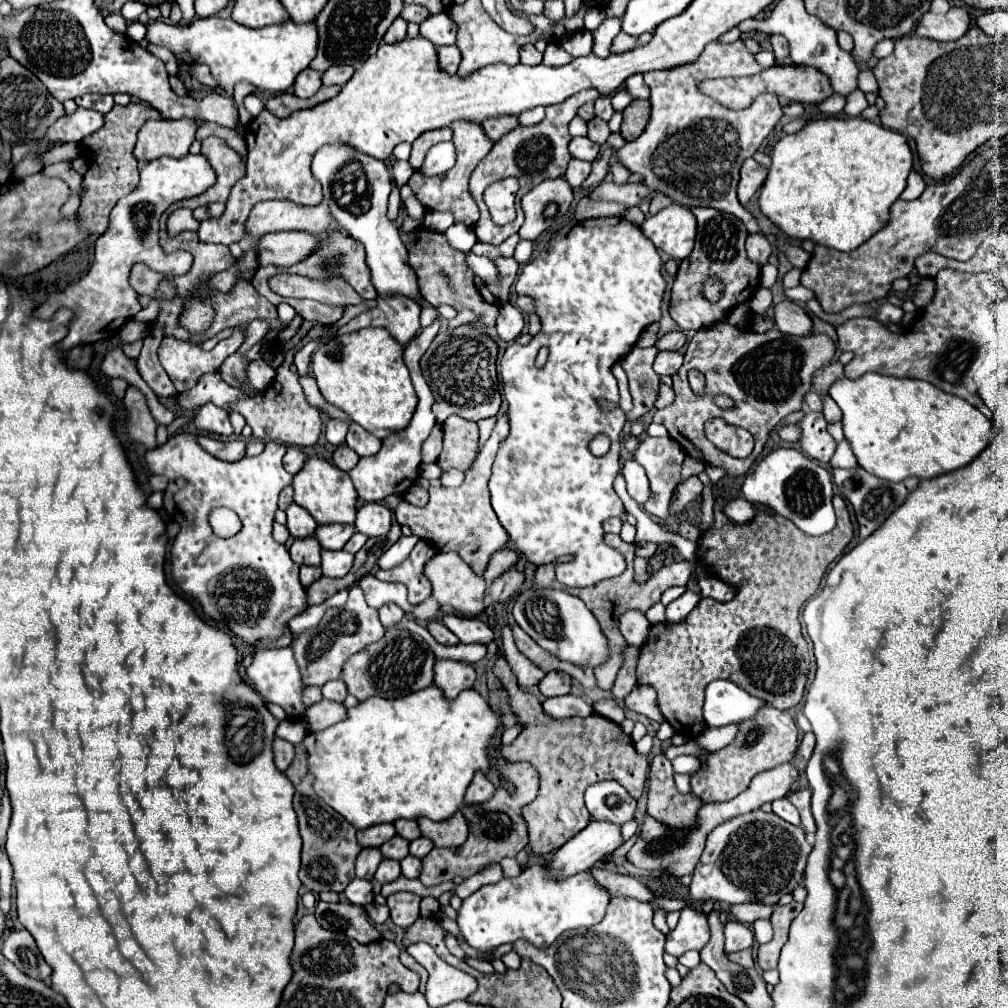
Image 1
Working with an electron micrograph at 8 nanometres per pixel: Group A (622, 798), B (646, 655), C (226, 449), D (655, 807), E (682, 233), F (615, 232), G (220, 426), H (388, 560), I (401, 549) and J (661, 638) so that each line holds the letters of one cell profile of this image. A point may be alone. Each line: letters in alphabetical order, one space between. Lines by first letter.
A
B J
C
D
E
F
G
H I

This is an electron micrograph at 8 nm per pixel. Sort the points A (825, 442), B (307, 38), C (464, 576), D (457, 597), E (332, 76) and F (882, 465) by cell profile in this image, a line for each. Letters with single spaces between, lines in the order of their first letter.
A
B
C D
E
F

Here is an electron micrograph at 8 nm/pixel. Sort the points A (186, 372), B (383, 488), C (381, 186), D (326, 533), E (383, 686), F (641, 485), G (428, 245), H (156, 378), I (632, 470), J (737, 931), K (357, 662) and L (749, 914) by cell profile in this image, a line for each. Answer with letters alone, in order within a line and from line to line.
A
B
C
D
E K
F I
G
H
J
L

